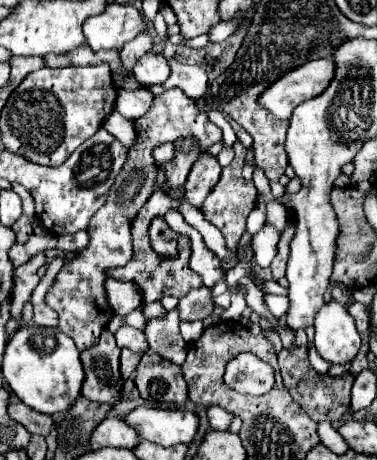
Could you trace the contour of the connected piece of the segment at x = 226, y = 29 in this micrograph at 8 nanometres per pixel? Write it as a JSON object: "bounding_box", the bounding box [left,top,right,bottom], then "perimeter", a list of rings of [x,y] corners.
{"bounding_box":[210,18,242,42],"perimeter":[[[232,18],[232,20],[226,20],[226,22],[218,22],[212,30],[210,30],[210,42],[222,42],[226,40],[228,36],[232,36],[236,32],[236,28],[240,26],[240,20],[242,18]]]}

